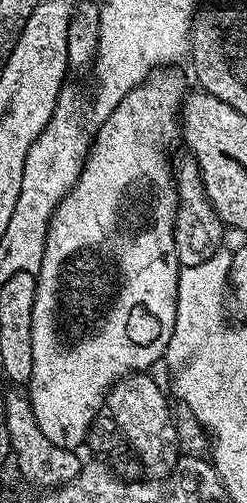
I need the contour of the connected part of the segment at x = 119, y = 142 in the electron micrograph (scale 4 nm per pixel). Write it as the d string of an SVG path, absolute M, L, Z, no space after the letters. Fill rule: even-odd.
M167 65L159 70L151 71L149 77L140 85L132 88L128 94L112 109L112 113L103 123L97 124L92 135L90 151L86 154L86 163L82 167L76 185L60 201L54 215L50 218L46 234L44 261L36 272L36 301L32 305L32 377L28 384L28 398L32 405L32 413L36 417L36 425L40 425L40 433L61 447L78 449L85 444L86 434L94 418L106 407L106 397L110 388L119 379L131 373L142 373L154 362L161 360L166 353L166 346L172 337L172 329L176 323L176 297L178 296L178 272L180 264L174 246L174 225L180 210L180 195L174 192L174 183L170 180L170 163L166 160L166 150L180 139L180 108L188 88L182 75L173 66Z

